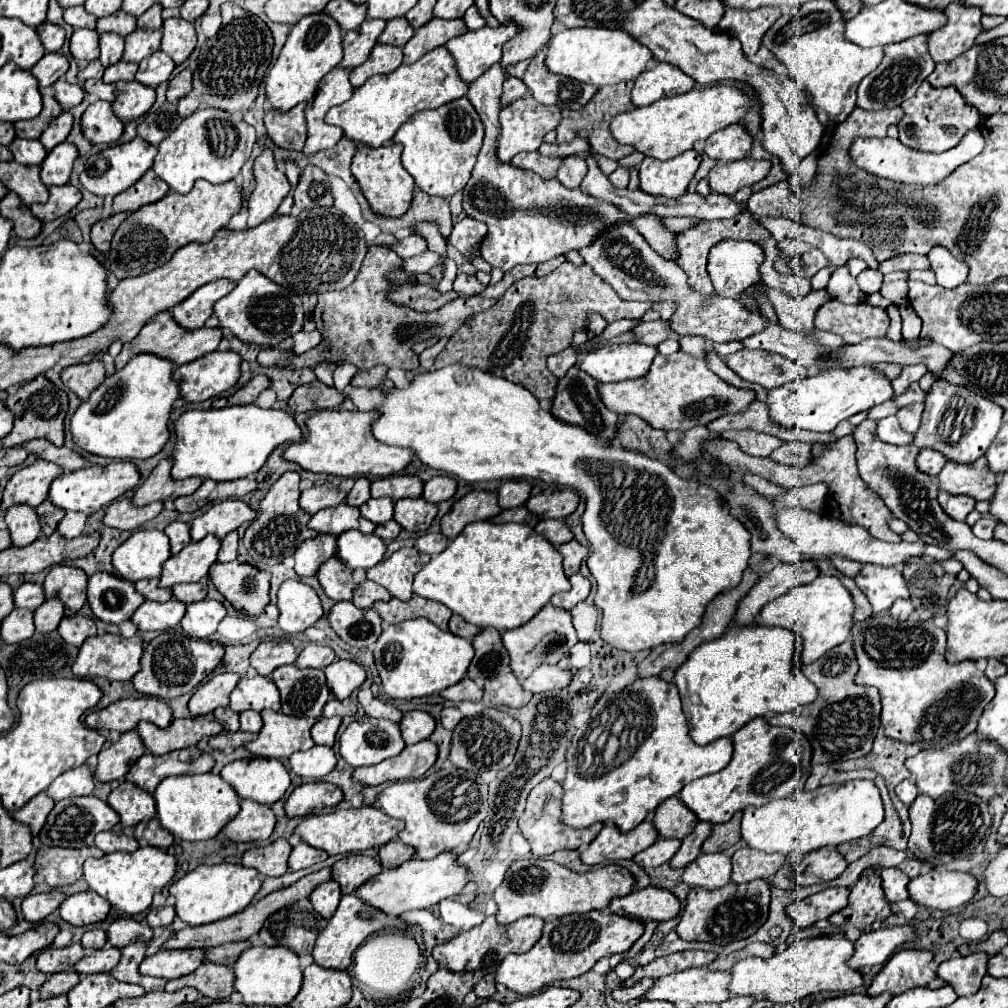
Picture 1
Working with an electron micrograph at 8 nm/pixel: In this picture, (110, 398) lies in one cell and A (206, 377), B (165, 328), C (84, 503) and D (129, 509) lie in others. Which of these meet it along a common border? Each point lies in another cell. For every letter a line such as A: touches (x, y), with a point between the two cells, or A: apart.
A: touches (177, 381)
B: touches (149, 352)
C: touches (123, 459)
D: apart

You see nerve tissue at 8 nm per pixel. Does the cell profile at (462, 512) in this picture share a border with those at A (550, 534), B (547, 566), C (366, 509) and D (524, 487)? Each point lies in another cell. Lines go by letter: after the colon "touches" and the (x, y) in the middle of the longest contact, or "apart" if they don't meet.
A: apart
B: touches (469, 524)
C: apart
D: touches (498, 501)

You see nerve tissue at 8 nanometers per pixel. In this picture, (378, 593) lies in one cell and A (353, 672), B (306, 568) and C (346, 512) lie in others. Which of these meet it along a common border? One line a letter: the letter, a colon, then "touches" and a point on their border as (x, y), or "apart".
A: apart
B: apart
C: apart

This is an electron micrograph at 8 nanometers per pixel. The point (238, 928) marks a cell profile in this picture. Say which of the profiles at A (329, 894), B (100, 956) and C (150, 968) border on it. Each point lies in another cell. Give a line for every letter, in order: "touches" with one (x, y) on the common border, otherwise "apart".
A: touches (318, 885)
B: apart
C: touches (184, 948)

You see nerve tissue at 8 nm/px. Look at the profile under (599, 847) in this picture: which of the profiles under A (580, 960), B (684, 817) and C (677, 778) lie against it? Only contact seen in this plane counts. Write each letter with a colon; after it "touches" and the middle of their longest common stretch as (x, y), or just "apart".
A: apart
B: touches (656, 828)
C: touches (623, 830)

